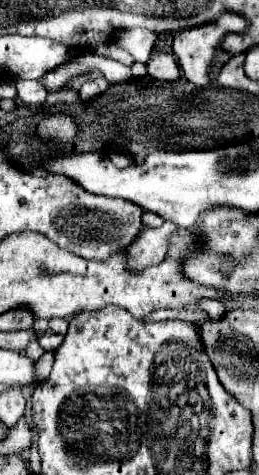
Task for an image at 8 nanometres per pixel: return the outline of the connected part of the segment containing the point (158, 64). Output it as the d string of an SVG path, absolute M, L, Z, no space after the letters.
M172 54L152 56L150 64L148 64L148 70L150 70L150 76L154 80L178 80L178 76L180 76L178 62Z

